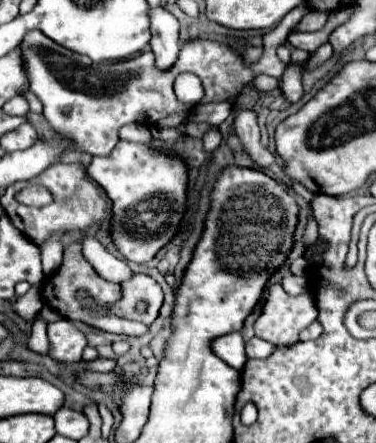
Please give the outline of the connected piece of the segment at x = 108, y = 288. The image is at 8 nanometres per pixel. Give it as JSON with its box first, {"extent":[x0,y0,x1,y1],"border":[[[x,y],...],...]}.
{"extent":[42,243,148,337],"border":[[[74,243],[70,245],[66,251],[64,251],[64,261],[60,265],[60,269],[50,277],[50,281],[44,285],[42,289],[42,299],[48,307],[56,309],[64,319],[70,319],[70,321],[82,321],[90,327],[96,327],[100,331],[108,331],[108,333],[116,333],[116,335],[132,335],[132,337],[140,337],[140,335],[146,335],[148,333],[148,327],[144,323],[136,323],[136,321],[126,321],[126,319],[118,319],[114,315],[98,315],[98,313],[92,313],[88,309],[84,309],[78,301],[76,301],[76,289],[88,289],[88,293],[100,301],[100,303],[112,303],[116,299],[120,299],[120,285],[116,283],[108,283],[108,281],[102,281],[94,269],[88,265],[88,261],[84,259],[82,251],[80,251],[80,245]]]}

